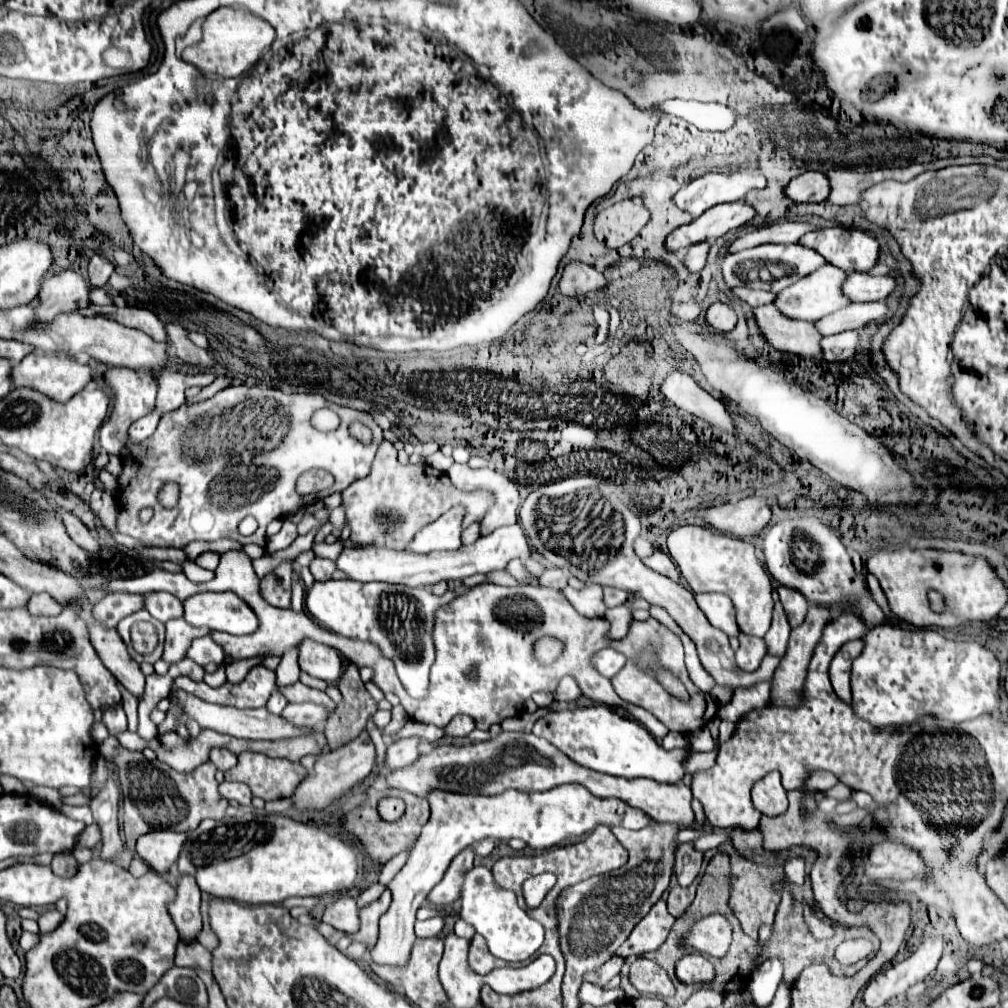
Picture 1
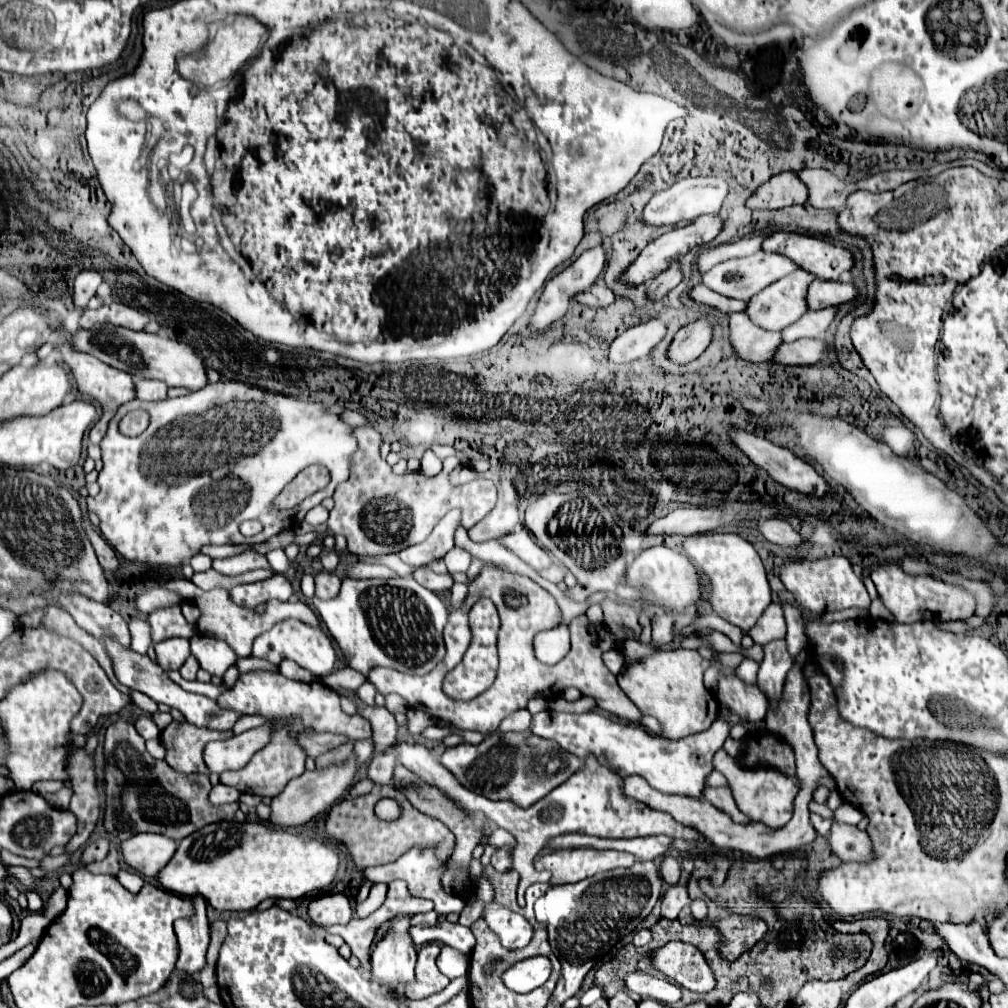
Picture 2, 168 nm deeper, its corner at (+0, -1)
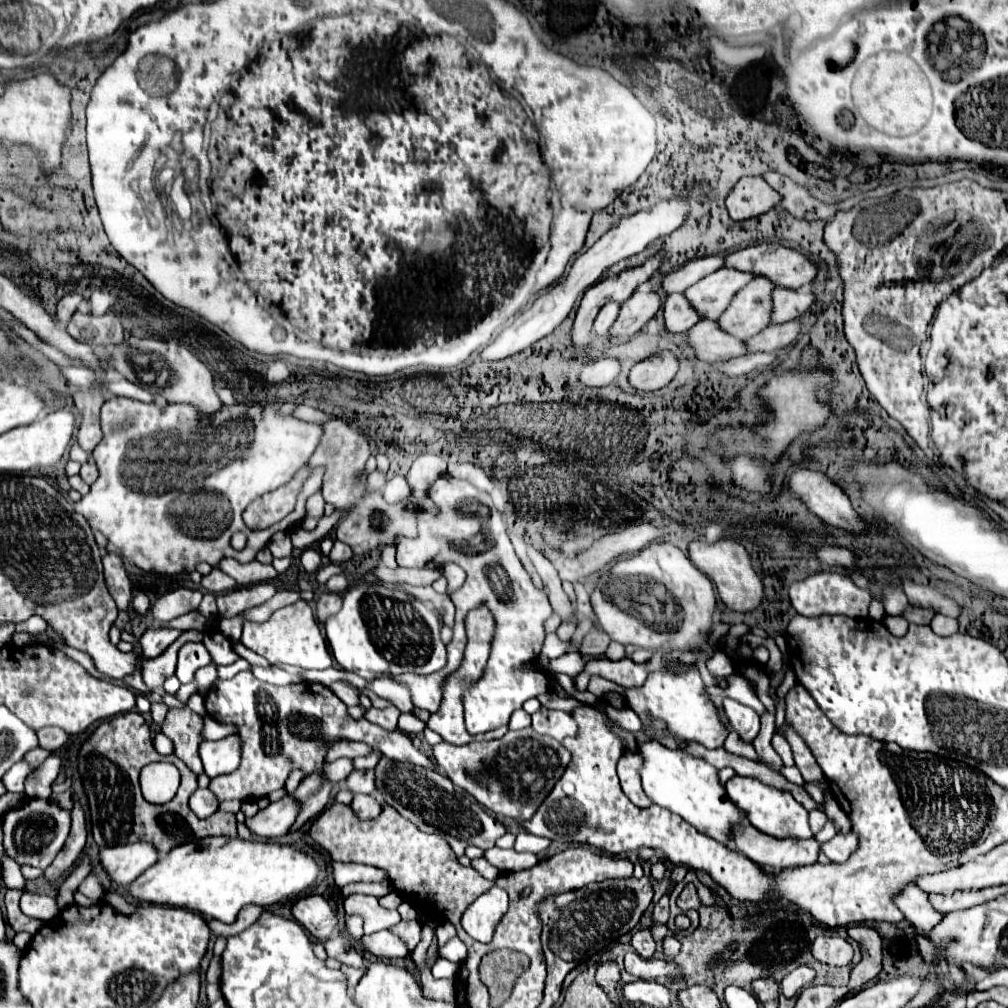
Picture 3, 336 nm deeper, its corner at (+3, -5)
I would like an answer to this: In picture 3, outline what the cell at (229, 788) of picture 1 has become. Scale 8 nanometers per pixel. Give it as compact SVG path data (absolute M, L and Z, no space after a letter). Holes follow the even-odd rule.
M198 789L198 791L190 797L190 807L192 807L192 811L194 811L198 817L206 819L206 817L210 817L212 813L218 811L218 799L212 795L212 791L208 791L208 789Z

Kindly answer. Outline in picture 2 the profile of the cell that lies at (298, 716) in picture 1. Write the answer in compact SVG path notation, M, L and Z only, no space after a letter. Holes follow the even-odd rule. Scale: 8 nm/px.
M265 723L241 735L233 735L227 741L207 743L203 755L209 771L223 773L229 769L243 769L253 757L253 753L269 743L271 733L273 733L273 725Z

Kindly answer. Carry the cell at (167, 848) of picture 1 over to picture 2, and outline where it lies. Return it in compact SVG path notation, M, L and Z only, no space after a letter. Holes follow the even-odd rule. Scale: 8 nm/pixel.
M157 833L133 835L131 839L121 843L121 853L125 863L151 879L159 875L159 871L165 867L165 863L169 863L175 851L177 851L177 843Z

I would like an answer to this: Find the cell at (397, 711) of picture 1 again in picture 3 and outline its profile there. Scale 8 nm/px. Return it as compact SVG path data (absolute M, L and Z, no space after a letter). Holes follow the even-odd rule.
M338 759L334 763L326 763L326 767L330 767L330 779L334 779L334 785L346 781L348 775L354 771L352 759Z

